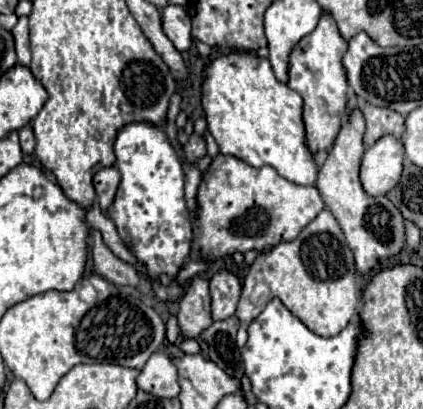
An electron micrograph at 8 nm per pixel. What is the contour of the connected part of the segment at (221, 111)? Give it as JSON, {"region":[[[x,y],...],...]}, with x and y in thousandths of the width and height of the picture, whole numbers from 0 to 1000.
{"region":[[[546,127],[504,142],[475,176],[475,254],[485,269],[489,318],[518,352],[522,377],[546,377],[603,411],[645,406],[660,430],[678,435],[697,450],[745,450],[749,411],[740,401],[740,377],[721,357],[721,313],[712,289],[712,235],[688,220],[678,205],[660,200],[641,176],[641,156],[631,142],[608,137],[603,127]]]}

